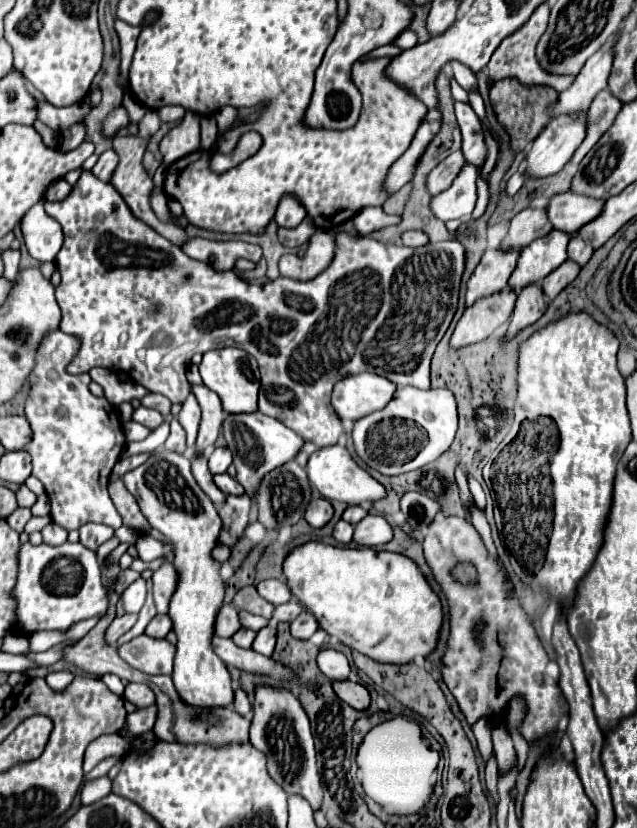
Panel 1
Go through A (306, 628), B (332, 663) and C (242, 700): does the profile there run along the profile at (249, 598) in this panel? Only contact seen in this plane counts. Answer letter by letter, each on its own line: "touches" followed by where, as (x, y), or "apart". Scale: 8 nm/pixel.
A: apart
B: apart
C: apart

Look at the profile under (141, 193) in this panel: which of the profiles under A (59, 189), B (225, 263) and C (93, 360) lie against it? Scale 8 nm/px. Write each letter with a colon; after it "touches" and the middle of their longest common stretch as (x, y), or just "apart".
A: apart
B: touches (188, 239)
C: touches (140, 218)

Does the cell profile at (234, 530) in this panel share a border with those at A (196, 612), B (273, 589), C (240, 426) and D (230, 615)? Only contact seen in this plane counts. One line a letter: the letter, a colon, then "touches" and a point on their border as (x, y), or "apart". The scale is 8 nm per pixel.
A: touches (221, 525)
B: apart
C: touches (249, 498)
D: apart

